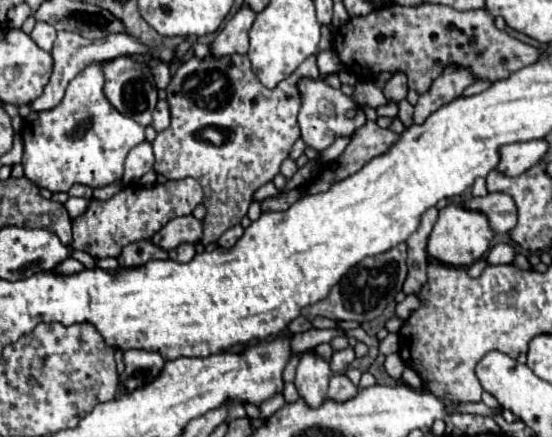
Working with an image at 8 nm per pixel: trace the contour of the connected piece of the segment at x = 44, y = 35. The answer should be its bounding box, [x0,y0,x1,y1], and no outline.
[31,22,55,52]

